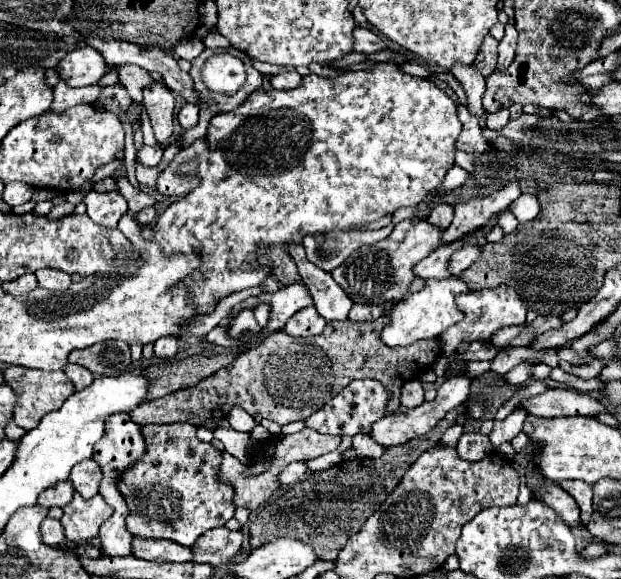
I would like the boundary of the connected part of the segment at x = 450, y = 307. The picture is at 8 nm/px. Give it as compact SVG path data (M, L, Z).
M448 277L442 281L432 281L432 279L426 281L426 287L422 291L410 293L406 299L392 305L392 309L388 311L390 323L384 325L384 329L380 333L382 343L388 347L406 347L406 345L412 345L422 339L436 339L450 325L462 321L462 313L458 311L456 303L454 303L454 295L460 295L466 291L468 291L466 283L462 283L456 277Z

